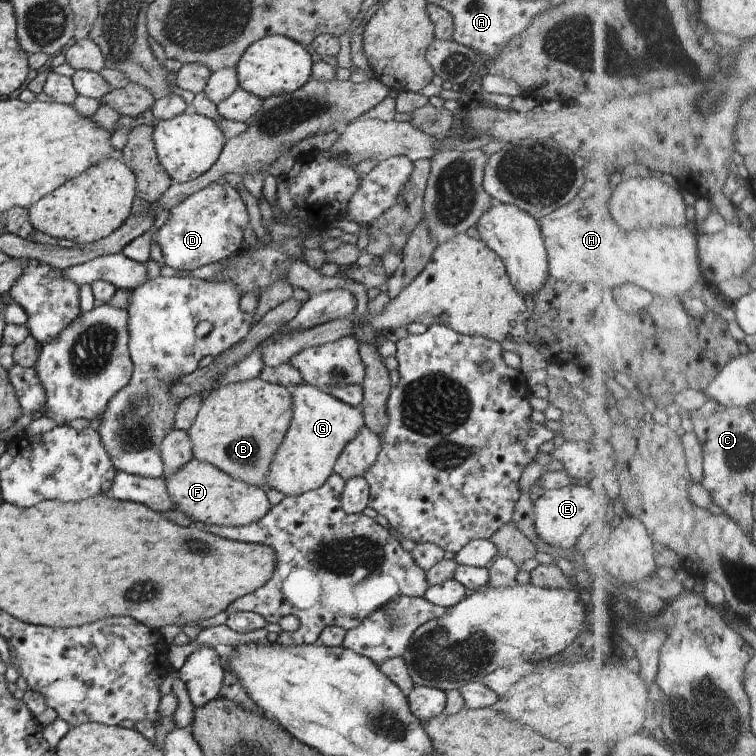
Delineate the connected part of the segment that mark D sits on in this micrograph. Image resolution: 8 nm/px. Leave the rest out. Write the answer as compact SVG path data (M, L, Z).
M227 182L222 185L210 183L168 211L168 220L153 228L152 242L156 240L160 246L165 264L176 270L191 271L204 264L224 261L238 252L248 221L248 210L240 193Z

